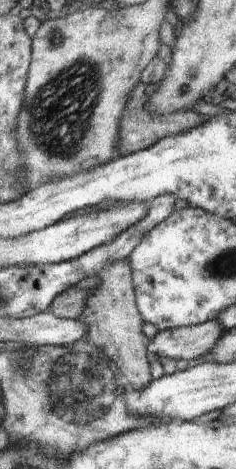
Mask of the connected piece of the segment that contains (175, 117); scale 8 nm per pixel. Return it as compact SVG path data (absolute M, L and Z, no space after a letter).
M140 82L137 86L138 90L133 90L130 98L130 106L126 108L126 118L122 118L120 145L118 146L118 150L121 151L120 157L149 149L164 138L184 134L187 130L196 129L198 126L202 126L202 122L206 122L207 117L192 109L180 110L178 114L168 114L168 116L158 116L158 114L148 112L146 104L150 100L150 94L153 94L154 90L158 88L158 83L146 85L144 82Z

